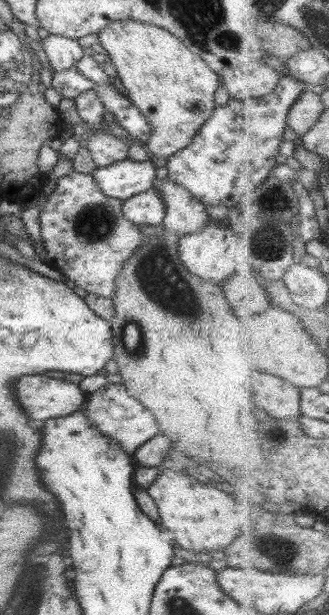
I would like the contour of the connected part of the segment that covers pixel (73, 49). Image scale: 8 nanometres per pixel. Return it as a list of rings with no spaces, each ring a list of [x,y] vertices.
[[[48,34],[40,41],[40,46],[47,55],[49,66],[53,71],[73,68],[84,54],[78,39],[70,39],[61,35]]]

